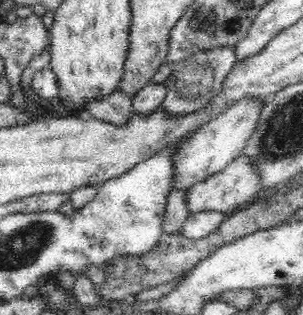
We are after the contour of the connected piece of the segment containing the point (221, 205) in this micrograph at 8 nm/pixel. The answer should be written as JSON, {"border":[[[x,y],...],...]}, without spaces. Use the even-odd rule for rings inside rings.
{"border":[[[241,154],[222,171],[196,182],[187,189],[188,210],[190,214],[215,211],[229,215],[250,204],[260,190],[263,190],[263,185],[257,169],[251,165],[249,157]]]}

